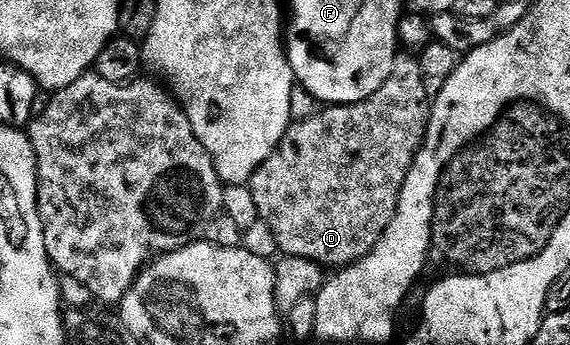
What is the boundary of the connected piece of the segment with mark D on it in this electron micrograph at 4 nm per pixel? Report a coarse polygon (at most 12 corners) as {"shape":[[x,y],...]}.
{"shape":[[418,55],[294,121],[251,175],[283,256],[342,270],[397,214]]}

